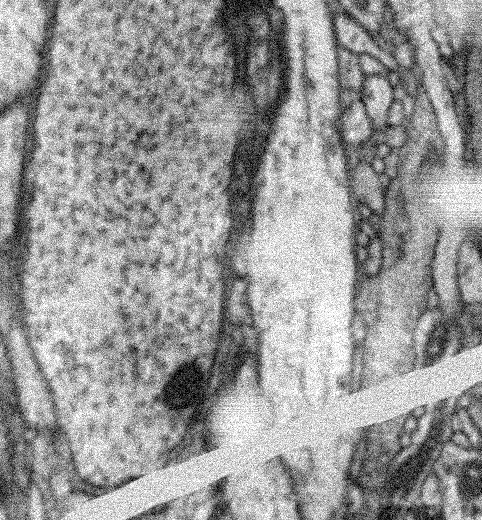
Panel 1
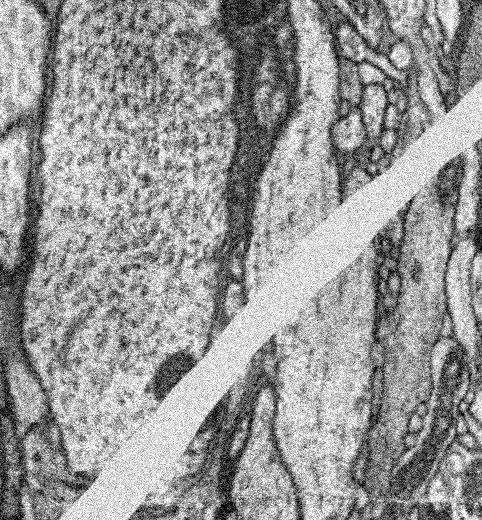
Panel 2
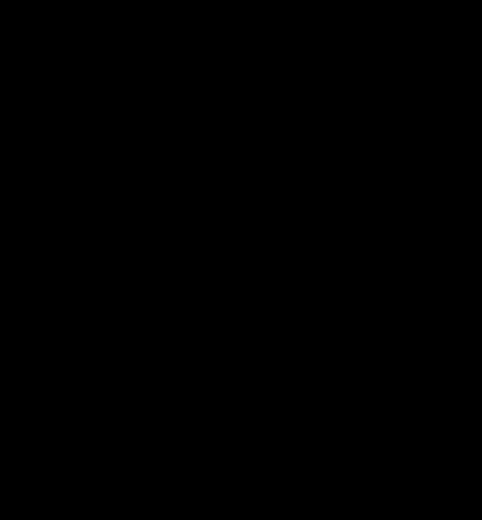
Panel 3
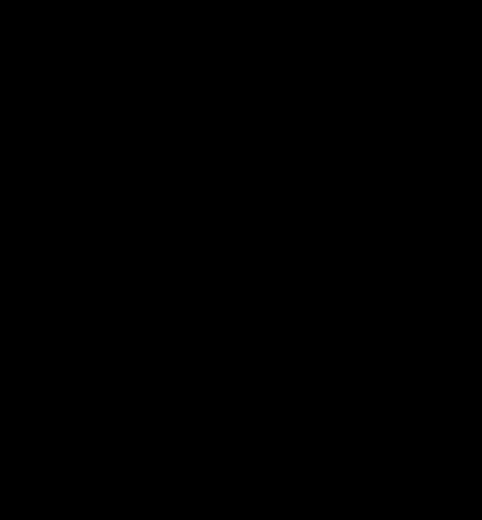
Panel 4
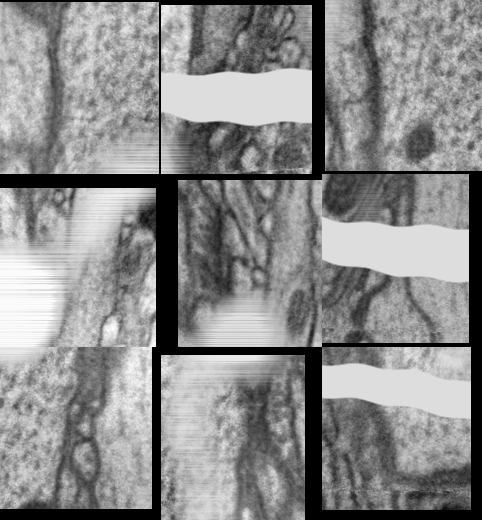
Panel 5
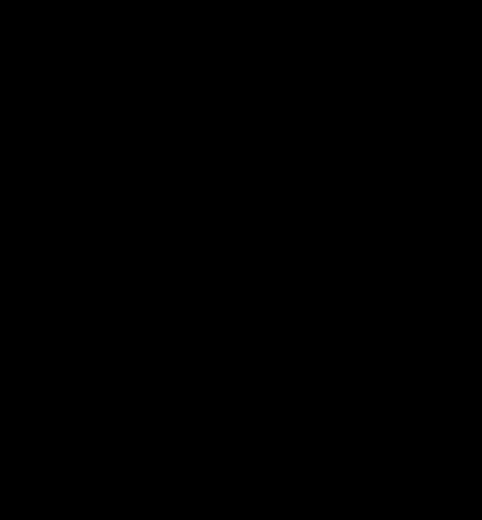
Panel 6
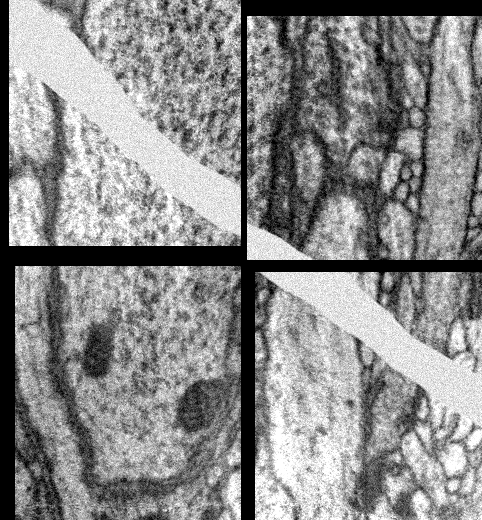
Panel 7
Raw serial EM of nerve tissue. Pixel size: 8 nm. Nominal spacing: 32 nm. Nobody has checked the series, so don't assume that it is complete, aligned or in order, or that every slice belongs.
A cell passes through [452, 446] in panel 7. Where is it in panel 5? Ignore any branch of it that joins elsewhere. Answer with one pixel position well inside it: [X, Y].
[289, 53]

